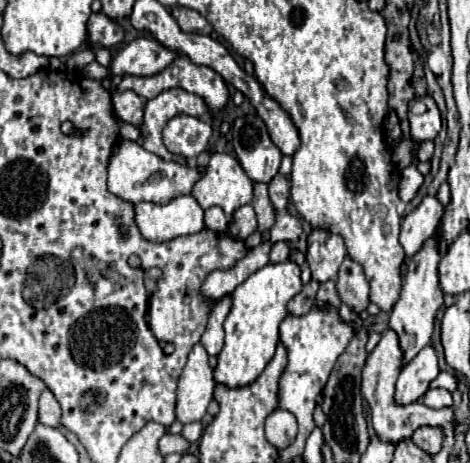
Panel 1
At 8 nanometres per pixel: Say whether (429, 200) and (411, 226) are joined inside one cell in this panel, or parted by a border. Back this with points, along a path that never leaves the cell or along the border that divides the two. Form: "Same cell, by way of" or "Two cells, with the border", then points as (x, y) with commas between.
Same cell, by way of (429, 216)

